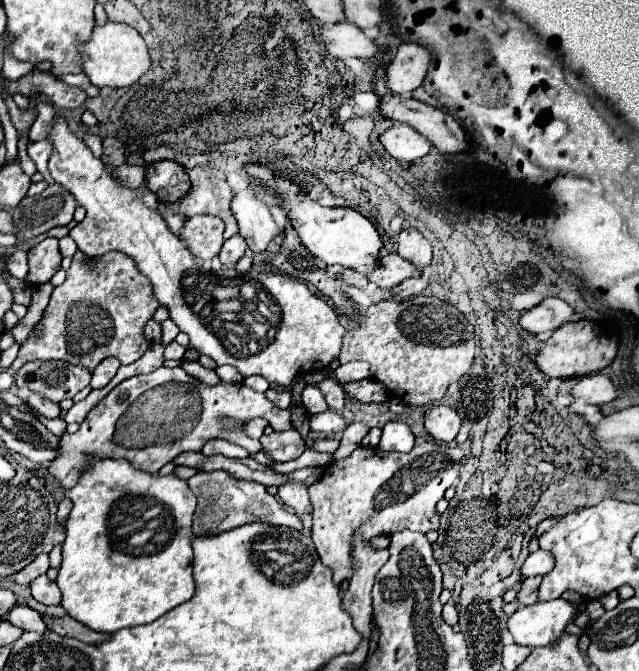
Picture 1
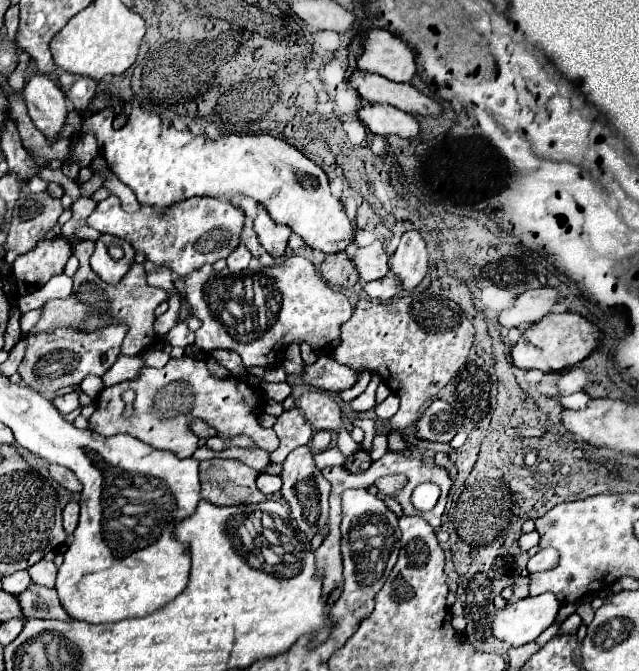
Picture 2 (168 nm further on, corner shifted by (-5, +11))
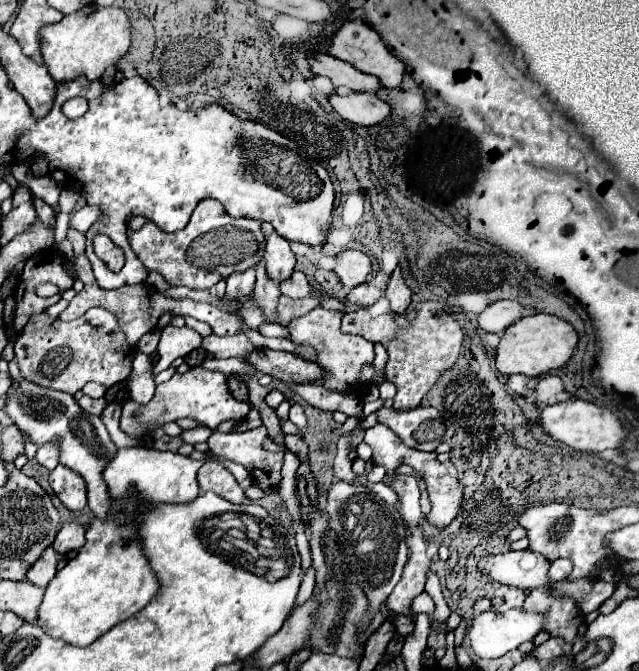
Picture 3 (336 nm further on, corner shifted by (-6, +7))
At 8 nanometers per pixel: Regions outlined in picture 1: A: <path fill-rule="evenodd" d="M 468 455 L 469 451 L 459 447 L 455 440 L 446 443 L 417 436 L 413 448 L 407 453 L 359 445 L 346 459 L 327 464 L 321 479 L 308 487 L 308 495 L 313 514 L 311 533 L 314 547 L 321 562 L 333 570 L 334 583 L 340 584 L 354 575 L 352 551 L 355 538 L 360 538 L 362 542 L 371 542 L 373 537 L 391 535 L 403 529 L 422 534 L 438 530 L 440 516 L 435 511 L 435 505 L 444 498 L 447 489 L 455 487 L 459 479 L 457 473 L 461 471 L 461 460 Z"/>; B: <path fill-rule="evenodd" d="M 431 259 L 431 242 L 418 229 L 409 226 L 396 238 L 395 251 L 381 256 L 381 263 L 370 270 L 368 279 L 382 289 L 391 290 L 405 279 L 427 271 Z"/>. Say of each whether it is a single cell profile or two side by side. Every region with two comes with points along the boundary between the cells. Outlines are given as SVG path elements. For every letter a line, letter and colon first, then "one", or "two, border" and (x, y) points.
A: one
B: two, border (395, 252), (403, 258), (407, 258), (420, 272)

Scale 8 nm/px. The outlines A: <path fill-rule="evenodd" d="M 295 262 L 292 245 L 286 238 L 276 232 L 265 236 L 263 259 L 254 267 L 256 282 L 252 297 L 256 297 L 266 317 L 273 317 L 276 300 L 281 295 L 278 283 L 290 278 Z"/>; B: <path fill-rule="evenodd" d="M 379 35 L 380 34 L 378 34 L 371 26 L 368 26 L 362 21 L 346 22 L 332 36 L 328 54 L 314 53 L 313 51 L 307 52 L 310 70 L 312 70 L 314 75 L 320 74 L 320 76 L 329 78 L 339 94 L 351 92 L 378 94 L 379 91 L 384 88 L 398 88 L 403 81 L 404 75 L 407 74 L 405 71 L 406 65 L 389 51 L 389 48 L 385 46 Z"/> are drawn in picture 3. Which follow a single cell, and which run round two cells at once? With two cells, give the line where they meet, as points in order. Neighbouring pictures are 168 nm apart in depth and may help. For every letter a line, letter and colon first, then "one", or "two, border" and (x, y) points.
A: two, border (263, 258), (265, 271), (278, 282)
B: two, border (328, 54), (350, 63), (364, 73), (374, 75), (384, 87)

